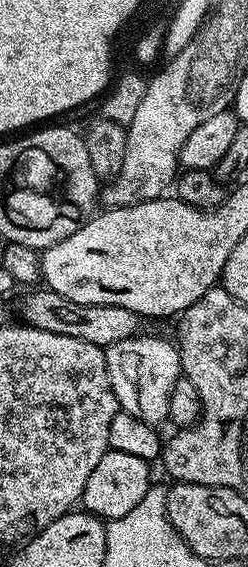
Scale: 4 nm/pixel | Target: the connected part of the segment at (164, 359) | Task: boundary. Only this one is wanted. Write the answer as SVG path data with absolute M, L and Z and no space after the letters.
M139 333L105 348L108 381L121 410L140 417L145 423L165 424L170 417L170 394L182 375L182 362L173 342L158 335Z

